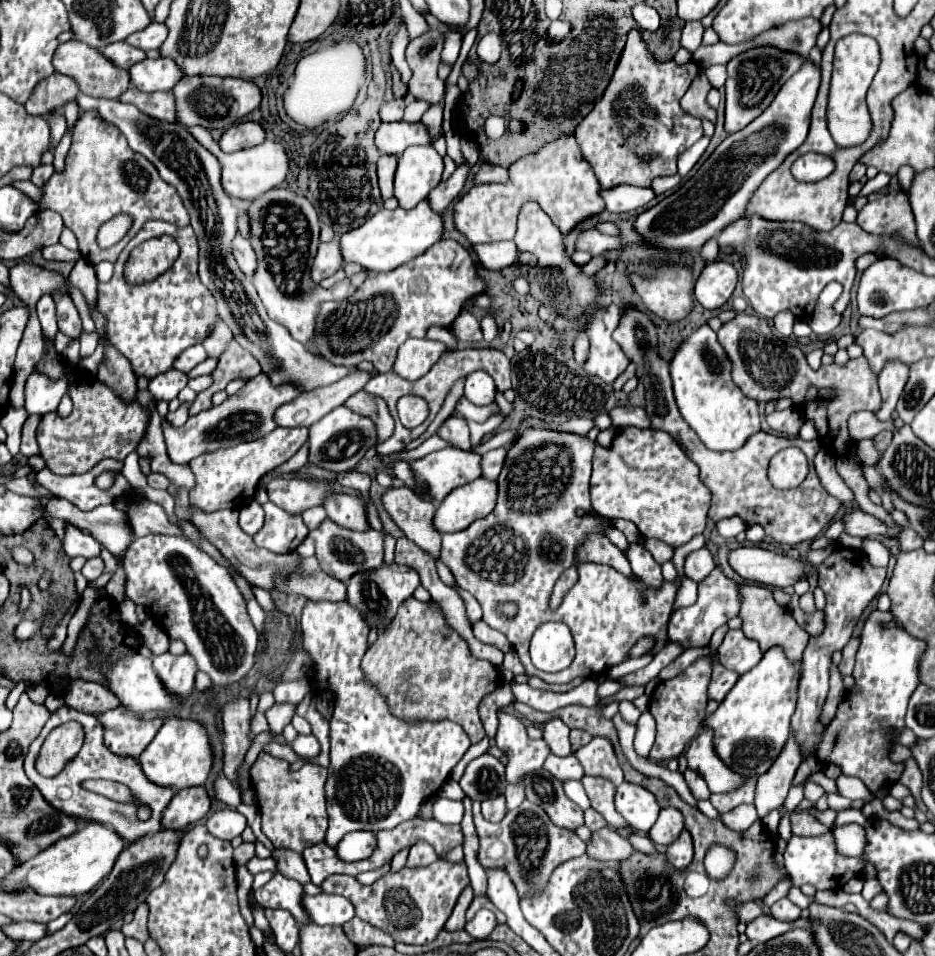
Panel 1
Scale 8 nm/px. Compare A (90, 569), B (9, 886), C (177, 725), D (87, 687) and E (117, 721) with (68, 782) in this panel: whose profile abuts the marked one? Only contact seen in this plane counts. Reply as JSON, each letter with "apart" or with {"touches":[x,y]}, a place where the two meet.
{"A":"apart","B":{"touches":[108,827]},"C":{"touches":[150,780]},"D":{"touches":[79,710]},"E":{"touches":[105,744]}}

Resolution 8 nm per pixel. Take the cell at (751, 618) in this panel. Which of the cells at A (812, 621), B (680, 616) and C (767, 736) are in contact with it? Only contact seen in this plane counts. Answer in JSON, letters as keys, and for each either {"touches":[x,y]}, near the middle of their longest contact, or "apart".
{"A":{"touches":[797,622]},"B":{"touches":[740,599]},"C":{"touches":[782,653]}}

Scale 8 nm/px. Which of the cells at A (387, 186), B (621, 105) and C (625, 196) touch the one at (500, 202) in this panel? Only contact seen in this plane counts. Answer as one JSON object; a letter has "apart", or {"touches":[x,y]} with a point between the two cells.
{"A":"apart","B":{"touches":[587,162]},"C":{"touches":[603,199]}}

